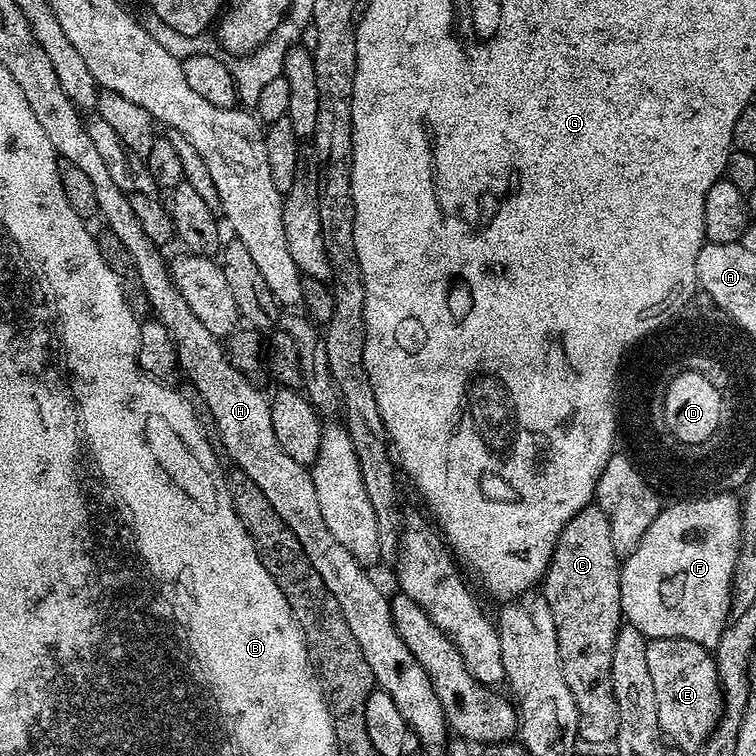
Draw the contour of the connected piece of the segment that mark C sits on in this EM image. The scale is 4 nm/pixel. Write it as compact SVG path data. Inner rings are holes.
M598 506L578 510L562 530L554 546L552 561L548 563L548 573L542 581L544 603L550 614L554 614L554 630L558 638L560 655L560 676L566 678L570 694L574 694L576 709L580 715L579 739L588 744L611 745L618 734L618 702L614 702L614 690L610 678L610 662L614 658L614 642L622 623L620 610L620 570L621 557L614 550L610 539L608 515Z

